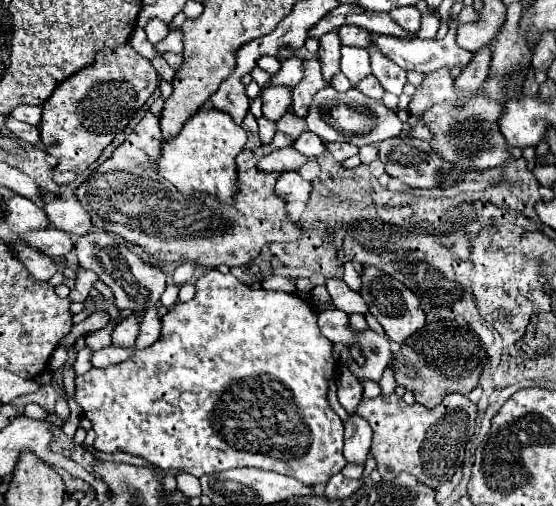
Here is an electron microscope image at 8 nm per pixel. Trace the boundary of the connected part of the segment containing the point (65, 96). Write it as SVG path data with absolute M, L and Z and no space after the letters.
M130 45L102 51L100 59L92 67L86 67L72 79L60 83L60 87L56 87L50 99L42 105L42 121L38 125L46 153L58 159L52 179L58 185L72 183L100 157L102 149L128 125L130 115L144 105L156 87L156 69Z

